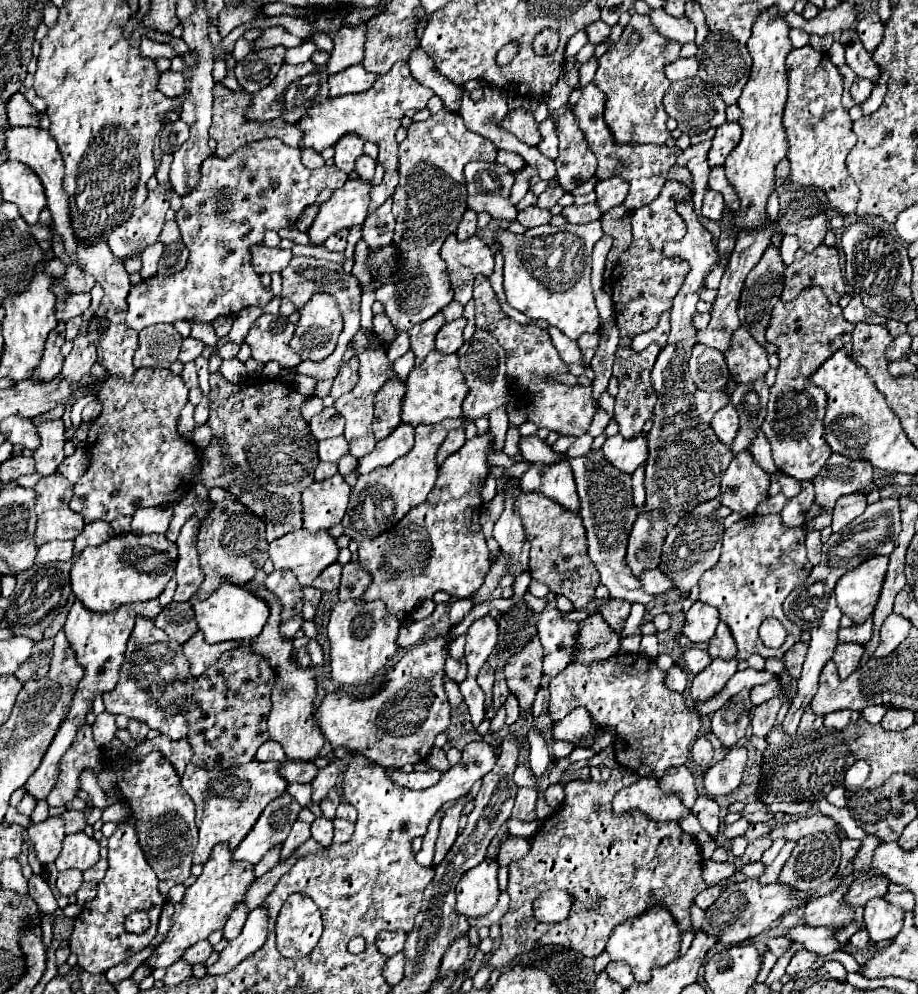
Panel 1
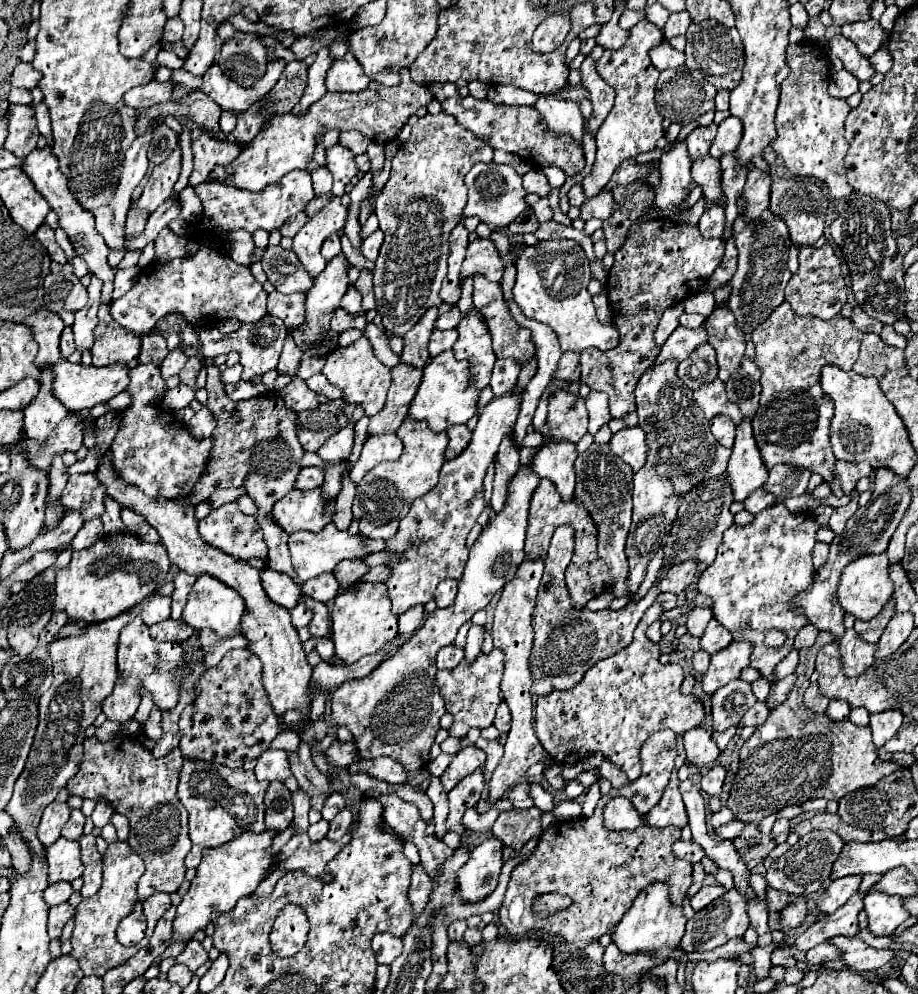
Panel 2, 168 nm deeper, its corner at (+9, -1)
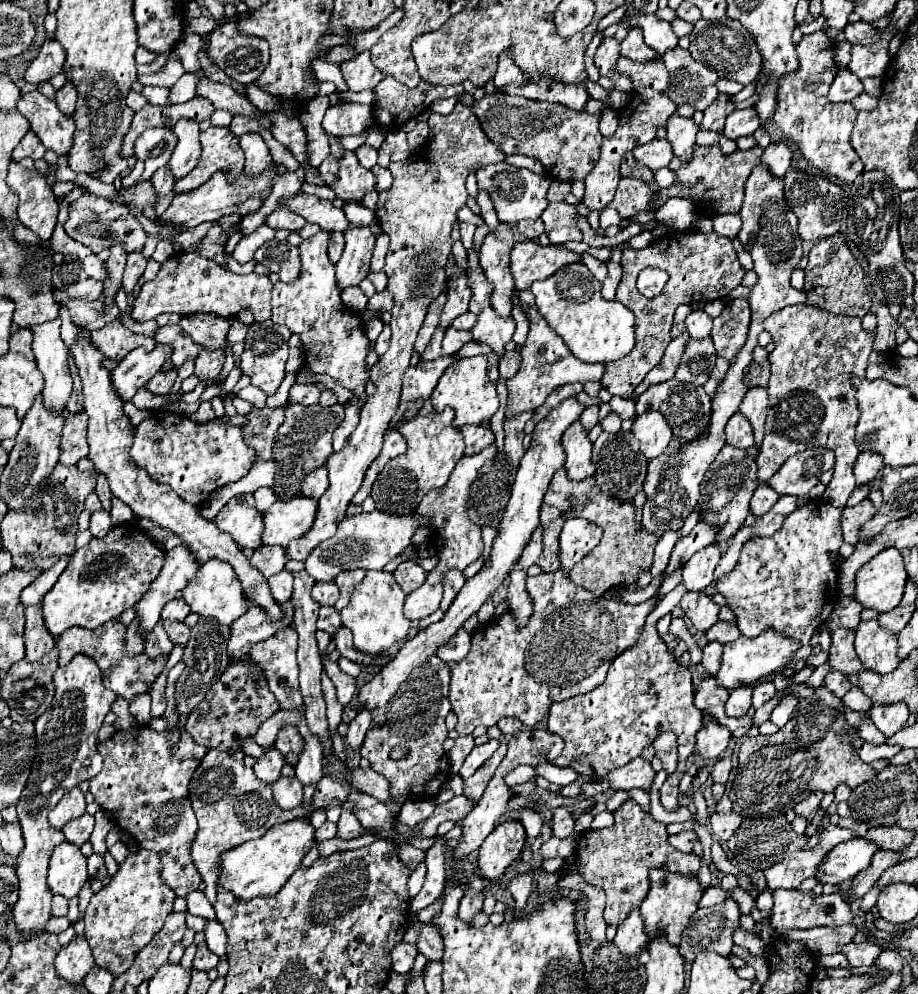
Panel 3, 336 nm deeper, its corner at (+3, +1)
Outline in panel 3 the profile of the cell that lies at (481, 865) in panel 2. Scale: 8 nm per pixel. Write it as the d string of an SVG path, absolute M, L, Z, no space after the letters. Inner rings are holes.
M506 820L498 824L478 850L480 874L490 882L498 882L506 868L520 856L524 842L526 832L520 820Z

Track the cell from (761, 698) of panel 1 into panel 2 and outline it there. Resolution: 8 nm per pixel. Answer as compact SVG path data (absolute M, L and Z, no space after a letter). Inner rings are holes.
M794 674L786 676L784 680L778 680L778 682L770 688L770 694L768 694L768 698L766 698L766 706L772 708L772 706L778 706L782 700L786 700L786 694L790 692L794 680L796 680Z

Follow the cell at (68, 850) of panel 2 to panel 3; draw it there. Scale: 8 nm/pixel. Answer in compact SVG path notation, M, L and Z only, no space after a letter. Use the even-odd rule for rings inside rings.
M70 842L56 846L48 868L48 888L52 894L60 894L70 900L78 896L86 880L86 858L82 856L80 848Z

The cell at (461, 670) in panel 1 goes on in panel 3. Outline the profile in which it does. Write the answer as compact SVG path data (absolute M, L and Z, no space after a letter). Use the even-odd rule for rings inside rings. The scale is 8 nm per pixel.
M460 628L460 632L456 632L452 640L448 640L436 650L436 656L444 662L456 662L462 660L468 654L468 650L470 650L470 634L464 628Z

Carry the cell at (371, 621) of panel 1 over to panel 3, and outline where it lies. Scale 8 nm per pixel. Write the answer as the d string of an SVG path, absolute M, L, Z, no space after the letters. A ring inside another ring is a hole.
M366 572L364 580L352 592L352 598L346 608L340 610L342 624L352 630L354 646L366 654L382 654L392 648L394 642L402 640L410 630L410 620L404 616L404 598L402 588L388 572Z

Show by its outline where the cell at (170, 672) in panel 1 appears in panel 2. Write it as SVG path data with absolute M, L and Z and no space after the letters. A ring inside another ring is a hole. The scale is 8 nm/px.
M136 618L134 622L126 624L120 632L118 640L118 672L120 682L116 682L114 692L104 700L102 712L108 720L126 722L134 716L138 704L140 704L140 688L146 692L152 692L152 700L156 706L160 706L160 712L172 712L178 704L178 692L180 692L180 678L184 678L184 650L180 644L174 642L156 642L148 634L148 626Z

